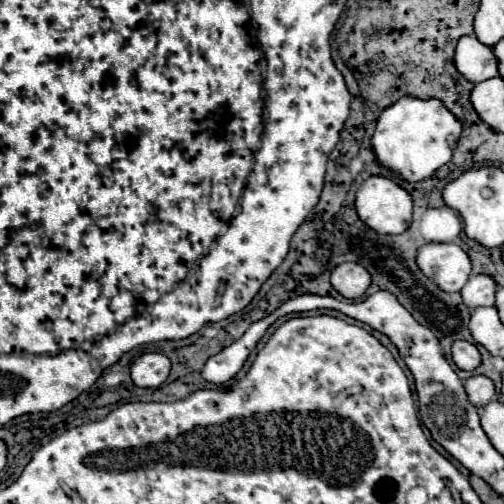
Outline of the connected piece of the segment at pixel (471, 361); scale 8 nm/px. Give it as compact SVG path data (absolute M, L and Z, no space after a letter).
M456 341L452 345L452 359L464 371L474 371L482 363L478 345L474 345L470 341Z

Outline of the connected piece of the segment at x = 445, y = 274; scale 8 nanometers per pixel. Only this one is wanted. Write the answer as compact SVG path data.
M426 243L416 257L422 273L432 279L442 291L460 291L472 275L468 253L454 243Z

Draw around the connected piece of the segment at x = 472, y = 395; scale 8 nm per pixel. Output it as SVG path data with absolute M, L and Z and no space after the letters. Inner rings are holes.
M472 375L470 379L464 381L464 387L468 391L468 399L474 407L484 407L486 403L490 403L494 397L496 397L496 391L494 391L494 383L492 379L484 377L484 375Z

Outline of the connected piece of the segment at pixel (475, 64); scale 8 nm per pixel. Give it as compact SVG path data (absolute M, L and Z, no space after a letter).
M466 35L458 41L454 55L456 69L472 83L480 83L498 75L496 55L492 55L492 47L480 43L476 35Z

